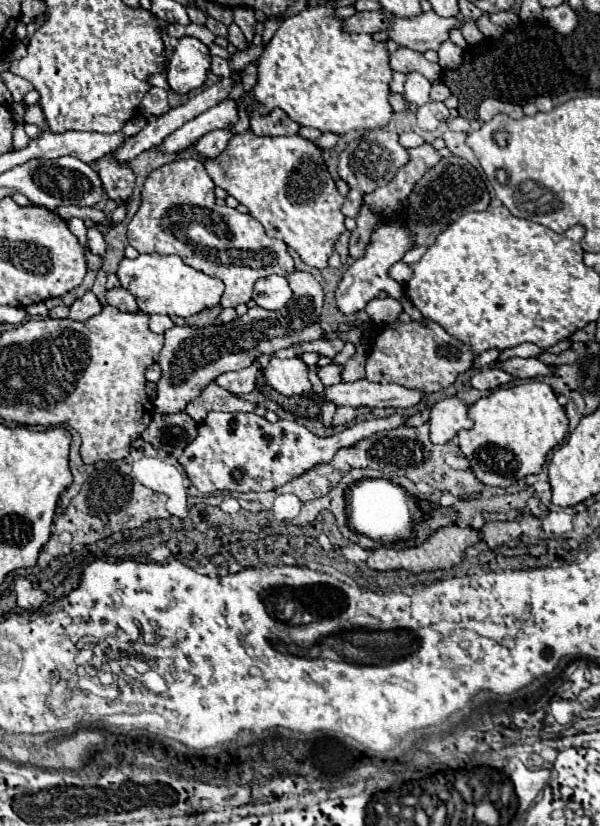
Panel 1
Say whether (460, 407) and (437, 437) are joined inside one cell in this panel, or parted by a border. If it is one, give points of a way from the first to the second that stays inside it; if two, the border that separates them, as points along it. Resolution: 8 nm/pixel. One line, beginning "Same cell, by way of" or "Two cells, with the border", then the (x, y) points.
Same cell, by way of (438, 434)

